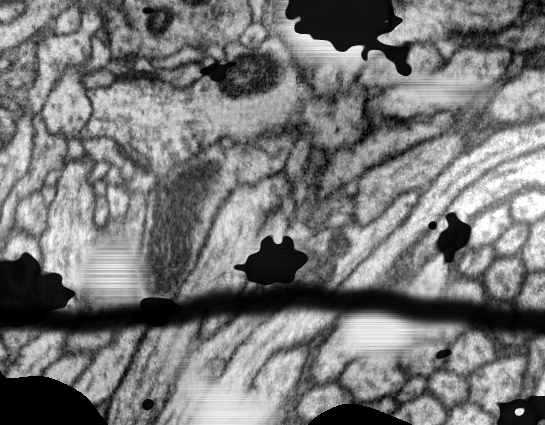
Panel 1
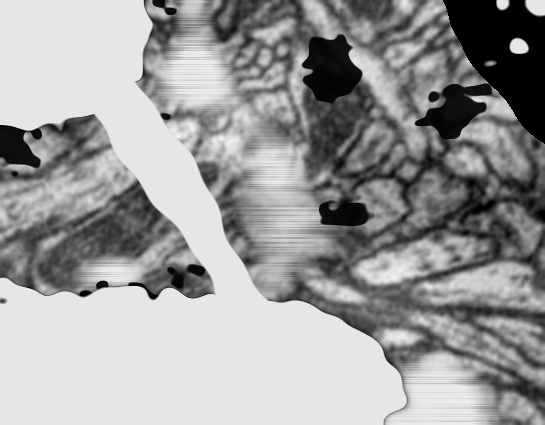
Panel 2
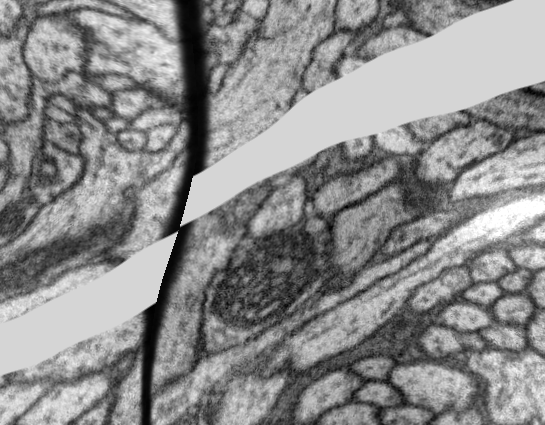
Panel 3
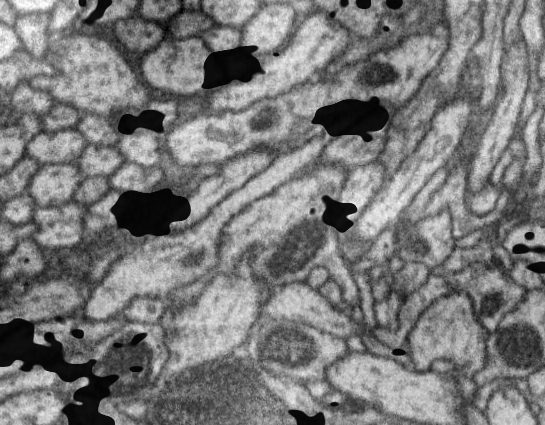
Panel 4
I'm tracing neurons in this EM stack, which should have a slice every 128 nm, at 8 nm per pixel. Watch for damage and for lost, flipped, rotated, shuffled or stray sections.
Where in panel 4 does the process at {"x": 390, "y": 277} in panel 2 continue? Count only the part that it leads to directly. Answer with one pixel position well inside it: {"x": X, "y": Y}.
{"x": 31, "y": 410}

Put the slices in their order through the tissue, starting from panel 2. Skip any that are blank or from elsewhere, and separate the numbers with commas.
2, 3, 1, 4

